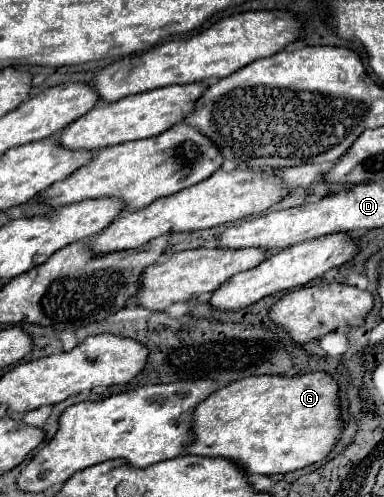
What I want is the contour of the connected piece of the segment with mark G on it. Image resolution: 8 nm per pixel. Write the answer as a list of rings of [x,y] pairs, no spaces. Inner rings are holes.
[[[322,372],[304,376],[250,376],[230,382],[218,392],[202,400],[192,414],[194,440],[184,446],[184,454],[226,458],[236,462],[246,474],[284,474],[306,468],[328,456],[340,436],[338,420],[338,384]]]

